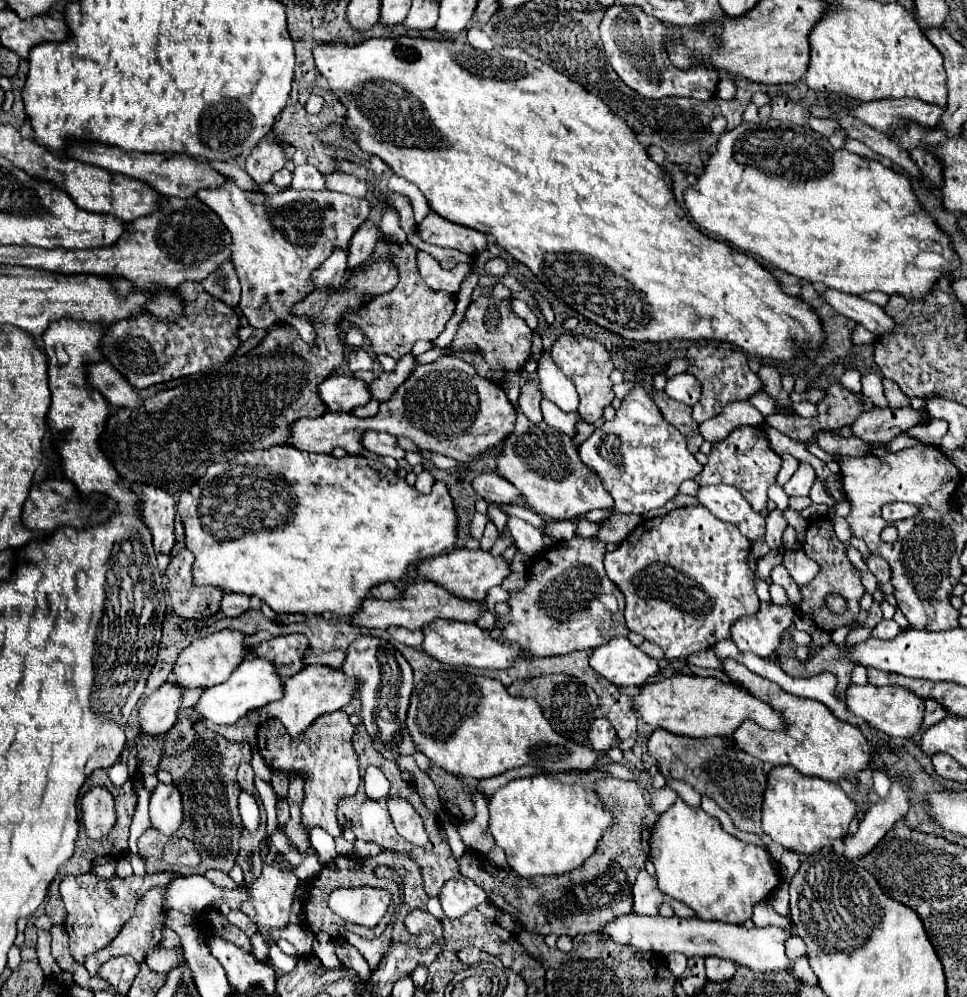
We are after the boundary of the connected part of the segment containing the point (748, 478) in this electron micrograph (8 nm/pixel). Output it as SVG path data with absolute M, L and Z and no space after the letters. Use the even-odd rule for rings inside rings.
M738 426L734 428L726 440L712 444L708 454L708 464L694 478L698 486L710 484L732 484L742 492L742 496L750 502L756 512L762 512L768 502L768 488L774 484L774 478L780 470L782 458L770 448L770 442L762 428L756 426Z

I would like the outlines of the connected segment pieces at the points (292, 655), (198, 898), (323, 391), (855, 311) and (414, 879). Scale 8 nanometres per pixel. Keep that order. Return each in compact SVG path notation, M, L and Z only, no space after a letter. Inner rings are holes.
M286 634L286 636L276 636L268 642L252 644L252 654L272 660L280 668L280 676L290 678L298 674L302 668L306 668L304 654L308 646L310 644L304 634Z
M186 876L186 878L176 878L166 886L164 908L180 910L184 914L196 916L196 912L200 912L208 904L218 906L226 902L230 910L240 910L240 906L250 900L252 896L244 892L244 888L228 890L228 888L214 886L204 876Z
M330 376L320 384L320 398L330 412L348 412L372 400L370 384L352 376Z
M828 290L822 298L828 300L828 304L848 316L850 320L854 320L856 324L862 324L866 330L870 330L876 338L894 332L896 322L892 320L892 316L888 316L884 312L882 306L868 302L860 296L852 296L852 294L844 294L844 292L836 292L836 290Z
M388 852L388 862L386 866L390 866L392 870L396 870L402 876L402 884L404 884L404 896L400 902L400 912L394 920L394 926L404 926L404 918L410 910L414 908L422 908L428 900L424 886L422 886L422 876L420 870L416 868L416 864L412 864L412 860L408 860L408 856L400 854L400 852Z

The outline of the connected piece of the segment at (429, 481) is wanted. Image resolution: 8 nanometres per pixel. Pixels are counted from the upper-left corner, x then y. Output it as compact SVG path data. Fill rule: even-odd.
M422 470L422 472L418 474L418 478L416 478L416 484L414 484L414 486L416 486L416 490L418 490L418 492L422 492L422 494L428 494L434 482L434 476L432 476L428 470Z

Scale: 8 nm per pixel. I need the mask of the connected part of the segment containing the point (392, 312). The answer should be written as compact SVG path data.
M382 240L374 248L372 256L388 256L388 254L394 258L394 264L398 266L398 272L400 272L398 286L386 294L376 296L374 300L364 304L362 310L346 316L346 320L354 322L370 338L376 354L388 354L398 360L400 356L408 354L418 340L438 338L444 332L446 322L450 320L456 302L452 294L446 294L442 290L432 290L424 284L418 272L418 264L416 264L416 254L418 254L416 246L388 244Z

